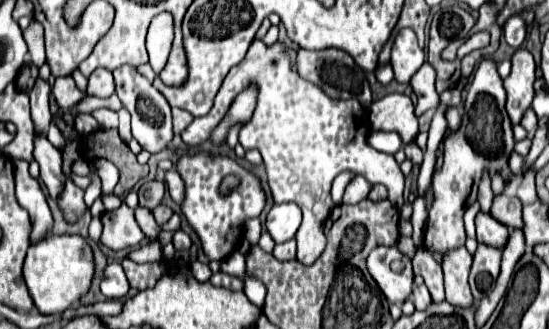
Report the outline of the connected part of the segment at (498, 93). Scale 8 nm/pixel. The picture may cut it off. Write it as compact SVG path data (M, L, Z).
M482 59L476 69L476 75L470 84L464 103L466 106L464 123L462 123L460 131L444 138L444 163L440 169L436 169L432 173L432 191L434 191L436 199L430 207L430 217L428 217L426 231L424 231L424 245L436 257L436 261L442 259L444 251L464 245L466 233L464 233L462 215L464 215L466 199L472 193L472 187L480 183L482 171L490 169L490 173L494 175L502 167L508 166L507 160L511 151L514 151L515 140L513 125L506 112L505 104L506 92L502 87L502 79L496 71L496 63L492 59Z

